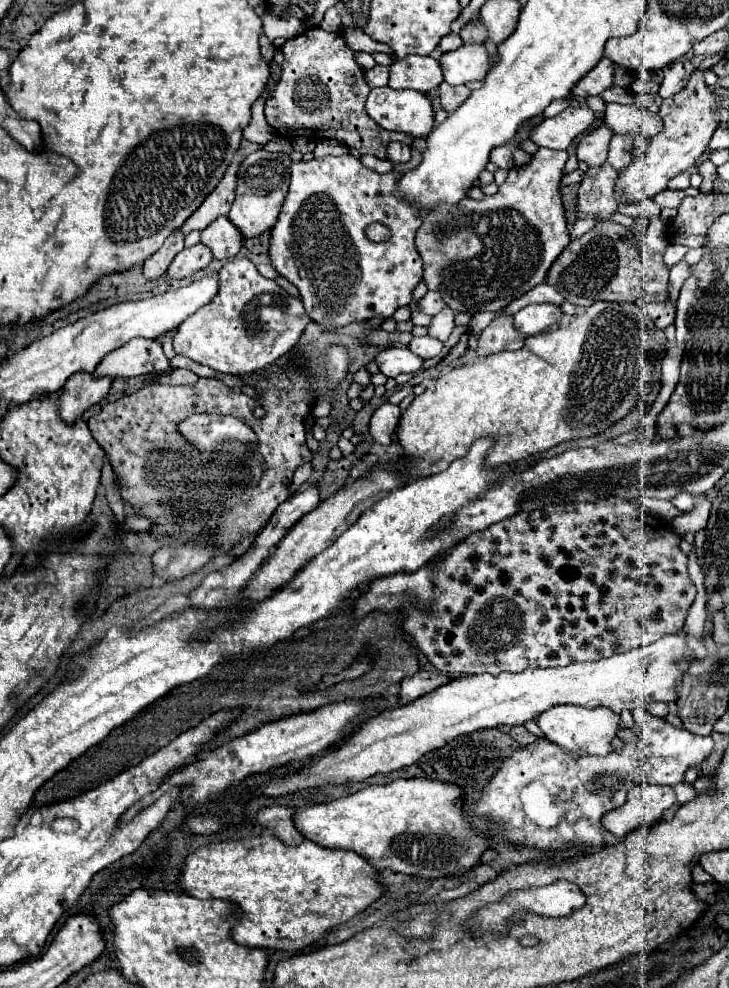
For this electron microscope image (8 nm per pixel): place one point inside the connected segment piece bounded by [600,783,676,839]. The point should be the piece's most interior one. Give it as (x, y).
(646, 804)

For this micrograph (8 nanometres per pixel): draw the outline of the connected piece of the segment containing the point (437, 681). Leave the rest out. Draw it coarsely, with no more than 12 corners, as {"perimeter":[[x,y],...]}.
{"perimeter":[[418,671],[400,685],[400,703],[446,685],[438,671]]}

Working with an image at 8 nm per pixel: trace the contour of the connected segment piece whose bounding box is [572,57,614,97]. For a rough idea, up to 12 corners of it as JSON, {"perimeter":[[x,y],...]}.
{"perimeter":[[602,57],[572,89],[572,95],[598,95],[612,87],[612,61]]}

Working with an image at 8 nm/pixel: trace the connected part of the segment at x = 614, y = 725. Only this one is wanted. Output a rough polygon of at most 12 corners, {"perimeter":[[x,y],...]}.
{"perimeter":[[552,707],[536,719],[546,739],[576,755],[608,755],[620,715]]}

